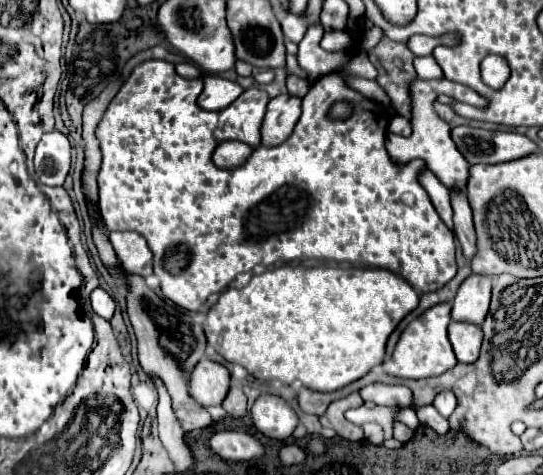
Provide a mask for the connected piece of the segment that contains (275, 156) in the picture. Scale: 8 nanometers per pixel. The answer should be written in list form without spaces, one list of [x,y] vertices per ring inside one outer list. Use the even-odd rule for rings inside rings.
[[[359,51],[340,69],[330,71],[328,75],[320,77],[310,87],[308,95],[302,99],[302,115],[300,115],[300,119],[294,127],[294,133],[288,137],[286,143],[282,143],[278,147],[262,147],[260,145],[260,125],[262,125],[262,119],[264,119],[264,109],[266,109],[266,93],[262,89],[250,87],[226,109],[210,113],[210,111],[200,109],[198,103],[196,103],[198,95],[202,93],[202,77],[184,79],[174,71],[172,63],[162,61],[162,59],[148,59],[148,61],[134,67],[130,77],[124,81],[124,85],[116,93],[116,97],[110,101],[102,121],[98,123],[96,137],[100,141],[100,151],[102,151],[102,167],[98,171],[98,207],[100,207],[100,215],[106,223],[106,227],[110,231],[136,231],[148,241],[148,247],[154,253],[154,275],[160,279],[160,289],[162,289],[164,297],[168,297],[170,301],[174,301],[176,305],[180,305],[184,309],[198,311],[198,307],[204,305],[208,295],[220,293],[222,289],[226,289],[236,279],[238,273],[252,271],[256,265],[266,265],[268,267],[276,261],[290,263],[294,259],[300,259],[300,261],[318,259],[318,261],[340,261],[340,263],[364,263],[364,265],[372,265],[372,267],[382,267],[382,269],[388,269],[392,273],[402,273],[402,277],[420,293],[436,291],[436,289],[444,287],[456,275],[454,233],[444,225],[444,221],[440,221],[438,211],[434,209],[428,193],[422,189],[422,185],[416,179],[420,169],[426,167],[424,161],[414,159],[414,161],[408,161],[404,165],[398,165],[398,163],[388,159],[384,141],[386,141],[386,131],[388,131],[388,123],[390,123],[388,117],[390,115],[388,115],[386,107],[376,105],[374,101],[366,99],[362,93],[350,89],[346,85],[344,73],[346,73],[346,77],[364,77],[364,79],[376,79],[378,77],[378,71],[370,62],[367,53]],[[336,99],[348,99],[348,101],[354,103],[354,113],[346,121],[332,121],[332,119],[326,117],[326,111],[330,109],[330,105]],[[224,139],[238,139],[238,141],[244,141],[244,143],[254,147],[254,153],[250,155],[250,159],[242,167],[226,171],[226,169],[218,169],[212,163],[212,151]]]

